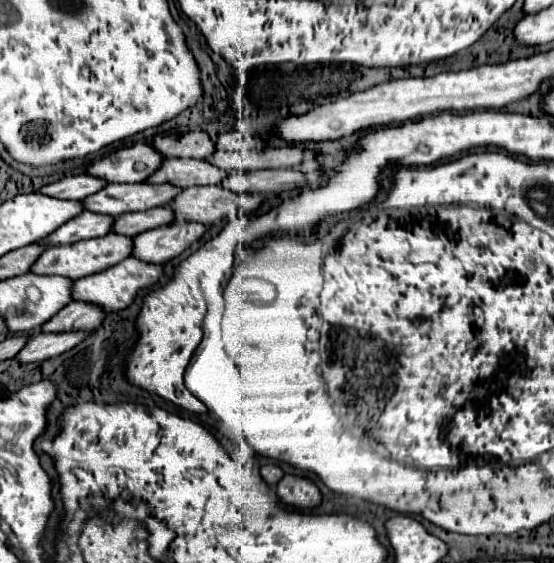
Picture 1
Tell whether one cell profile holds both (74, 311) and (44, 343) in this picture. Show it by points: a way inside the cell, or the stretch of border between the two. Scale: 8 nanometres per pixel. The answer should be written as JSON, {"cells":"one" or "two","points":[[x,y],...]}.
{"cells":"two","points":[[40,331],[46,333],[70,332],[77,330],[93,331]]}

